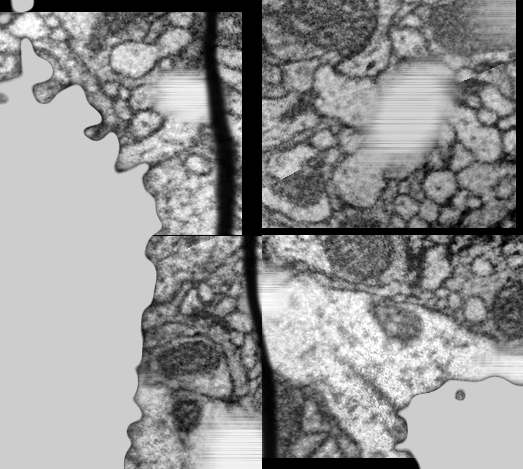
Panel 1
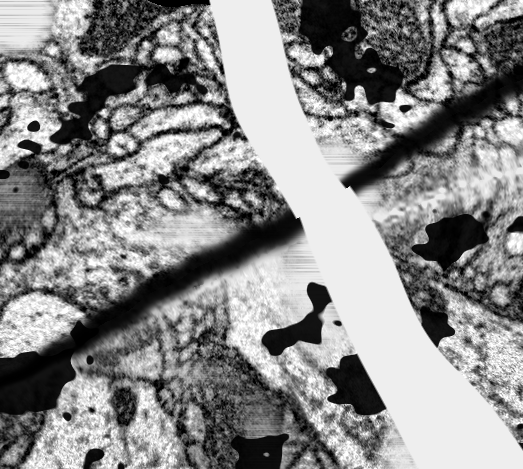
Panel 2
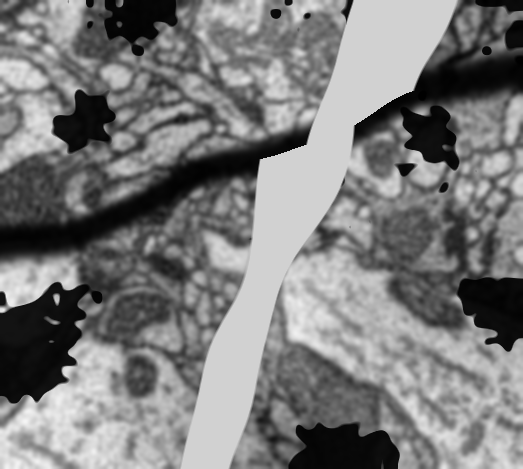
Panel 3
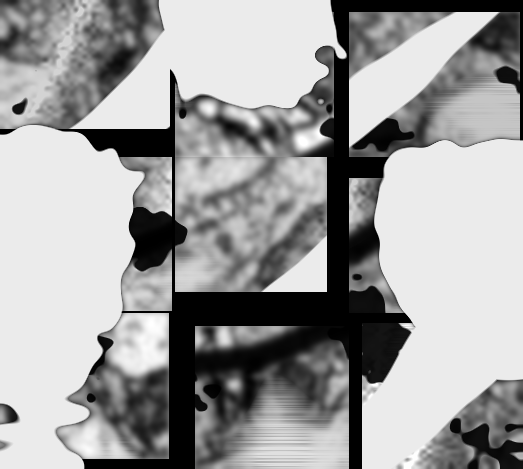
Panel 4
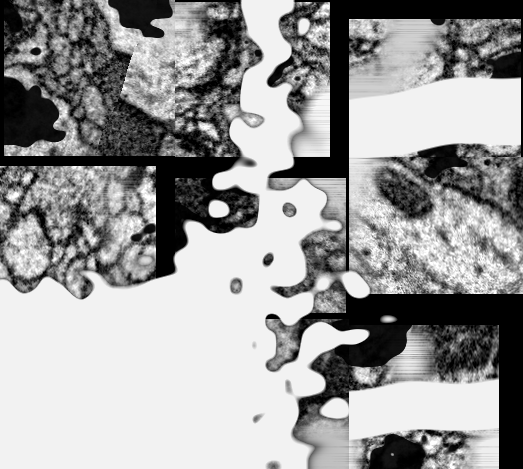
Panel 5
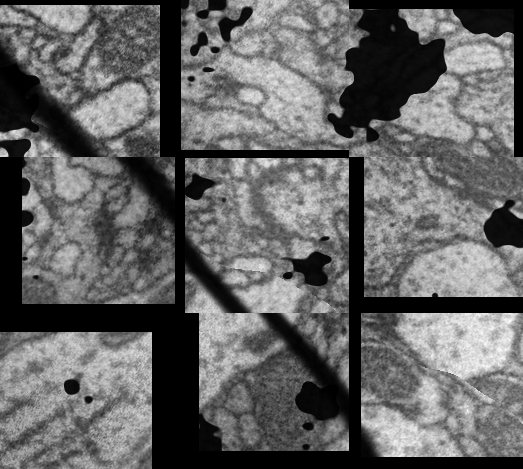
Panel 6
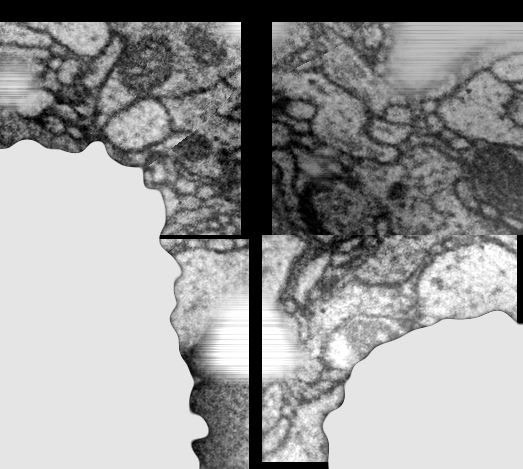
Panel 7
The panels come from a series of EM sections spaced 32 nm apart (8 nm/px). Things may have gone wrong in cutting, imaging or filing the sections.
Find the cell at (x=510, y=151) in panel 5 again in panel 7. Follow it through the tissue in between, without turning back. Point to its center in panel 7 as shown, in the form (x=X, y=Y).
(x=381, y=131)

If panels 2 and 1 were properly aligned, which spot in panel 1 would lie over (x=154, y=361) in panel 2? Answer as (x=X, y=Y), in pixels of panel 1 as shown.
(x=222, y=381)

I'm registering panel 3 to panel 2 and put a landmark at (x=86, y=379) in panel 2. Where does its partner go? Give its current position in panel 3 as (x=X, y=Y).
(x=101, y=340)

